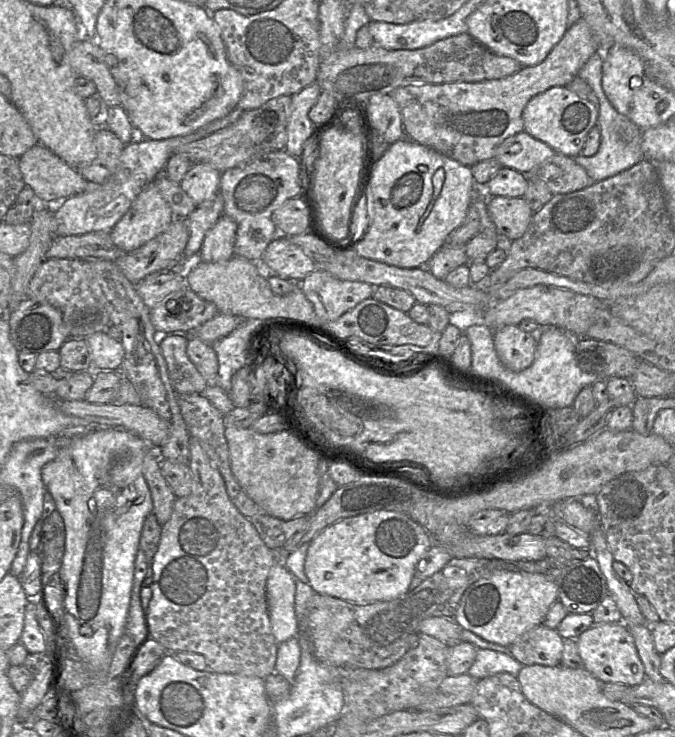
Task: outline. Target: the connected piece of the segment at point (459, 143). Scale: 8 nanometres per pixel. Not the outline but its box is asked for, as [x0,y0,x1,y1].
[390,18,600,166]

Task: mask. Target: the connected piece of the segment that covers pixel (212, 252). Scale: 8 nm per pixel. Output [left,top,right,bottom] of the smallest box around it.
[198,215,237,263]

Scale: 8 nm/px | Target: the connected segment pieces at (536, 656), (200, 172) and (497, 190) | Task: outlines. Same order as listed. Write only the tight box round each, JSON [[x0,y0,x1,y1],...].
[[510,624,563,666],[181,163,221,207],[485,167,528,197]]

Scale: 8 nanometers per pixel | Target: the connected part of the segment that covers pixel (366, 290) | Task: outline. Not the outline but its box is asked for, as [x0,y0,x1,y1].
[300,269,374,323]

